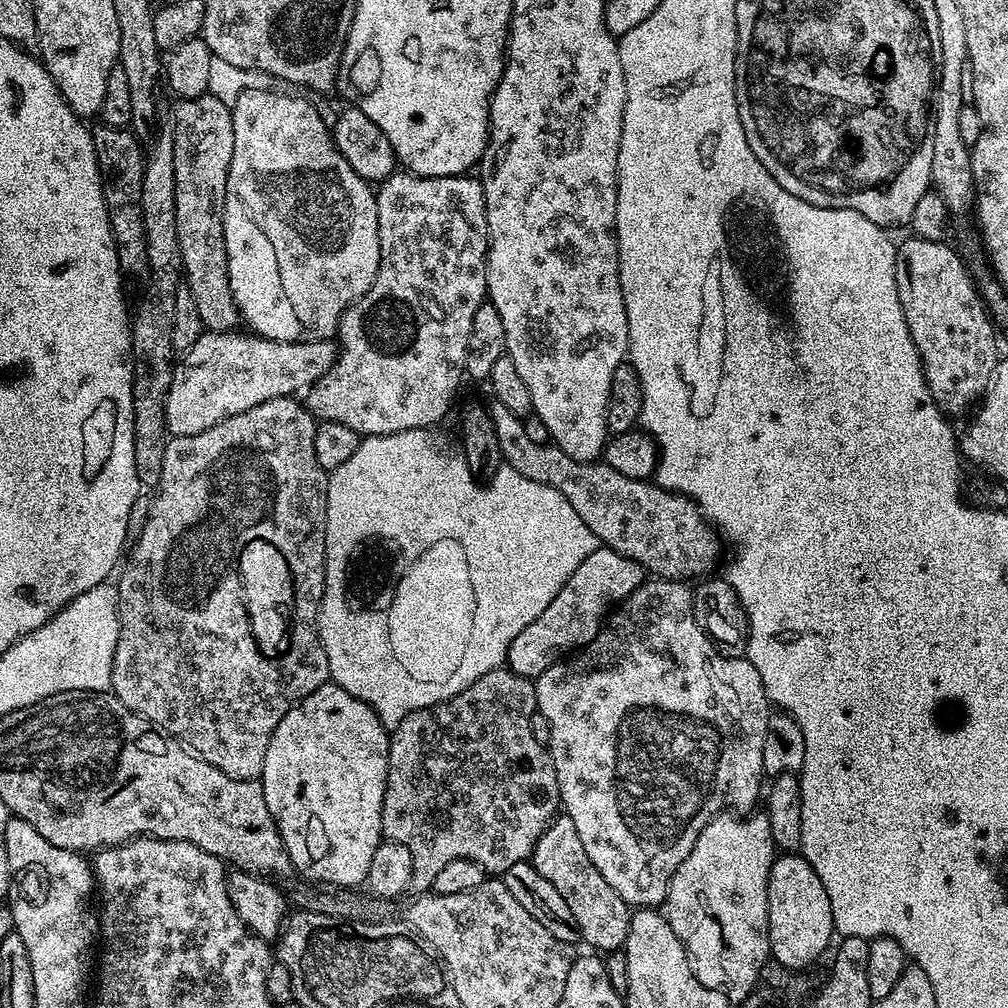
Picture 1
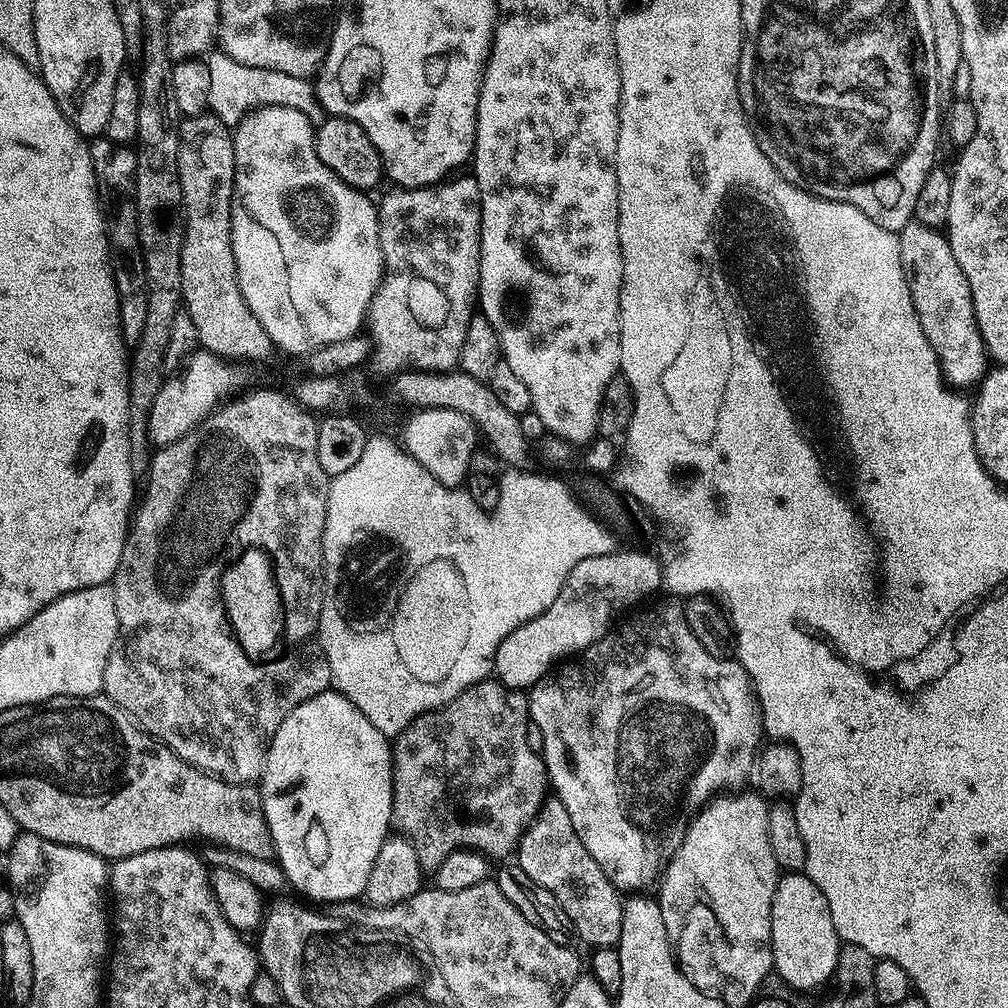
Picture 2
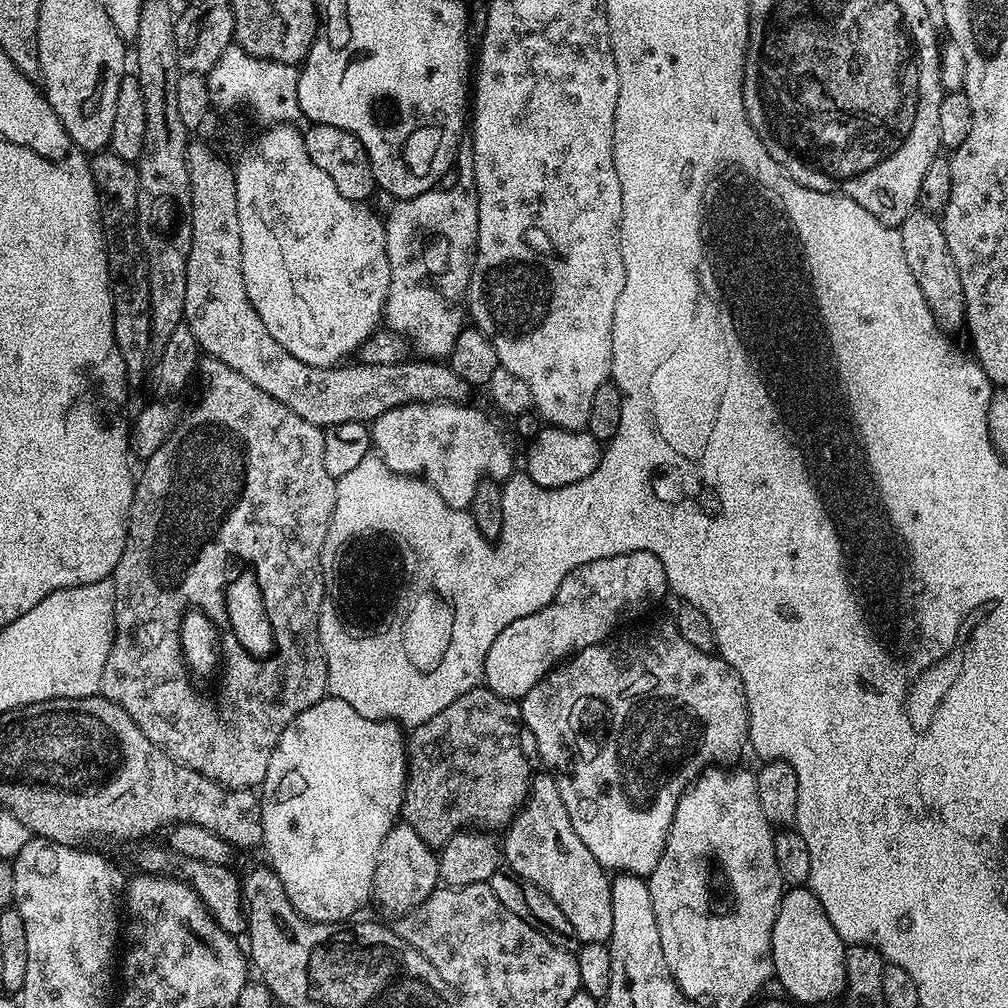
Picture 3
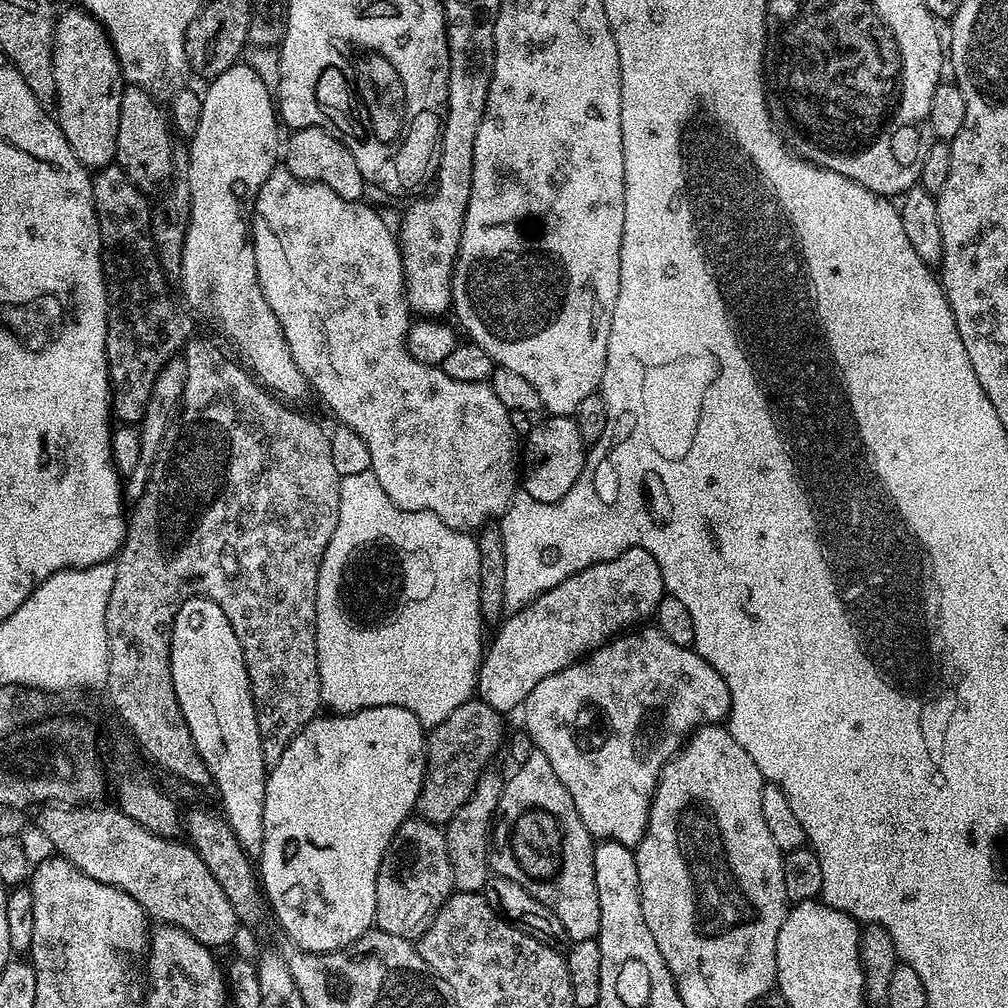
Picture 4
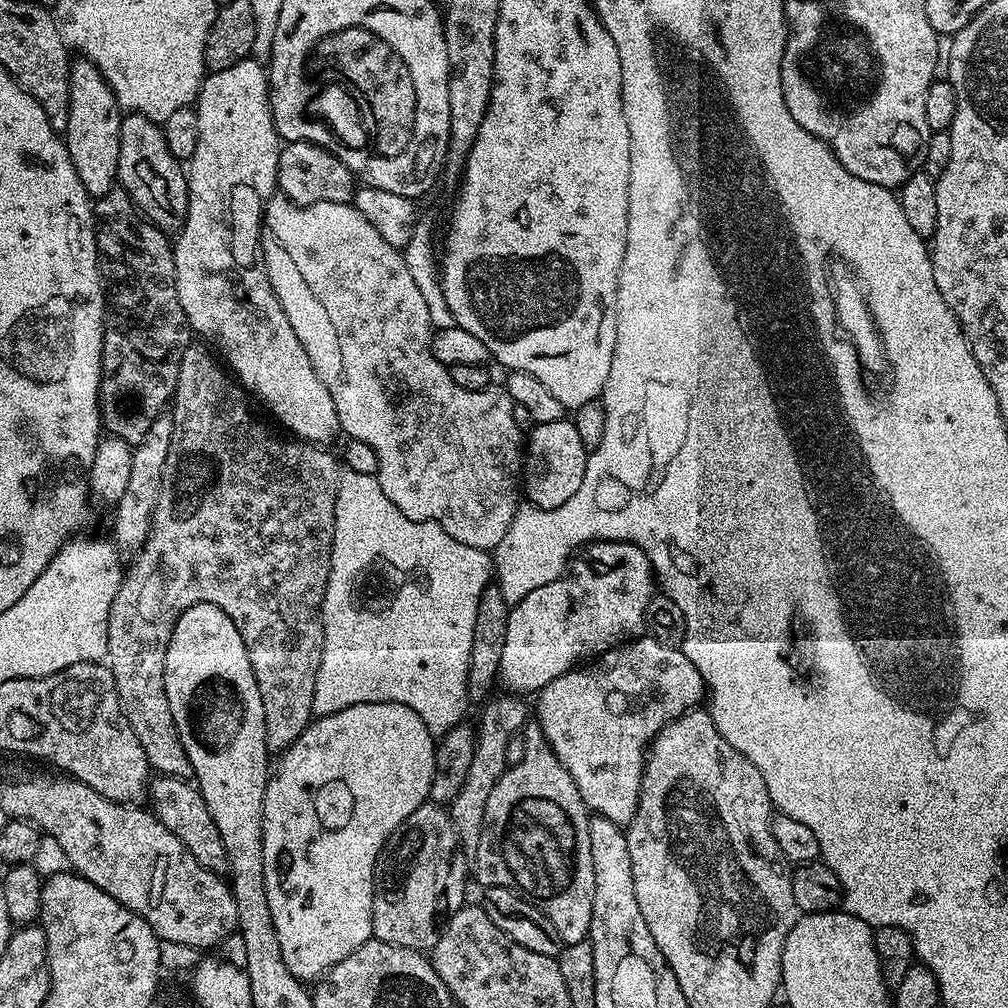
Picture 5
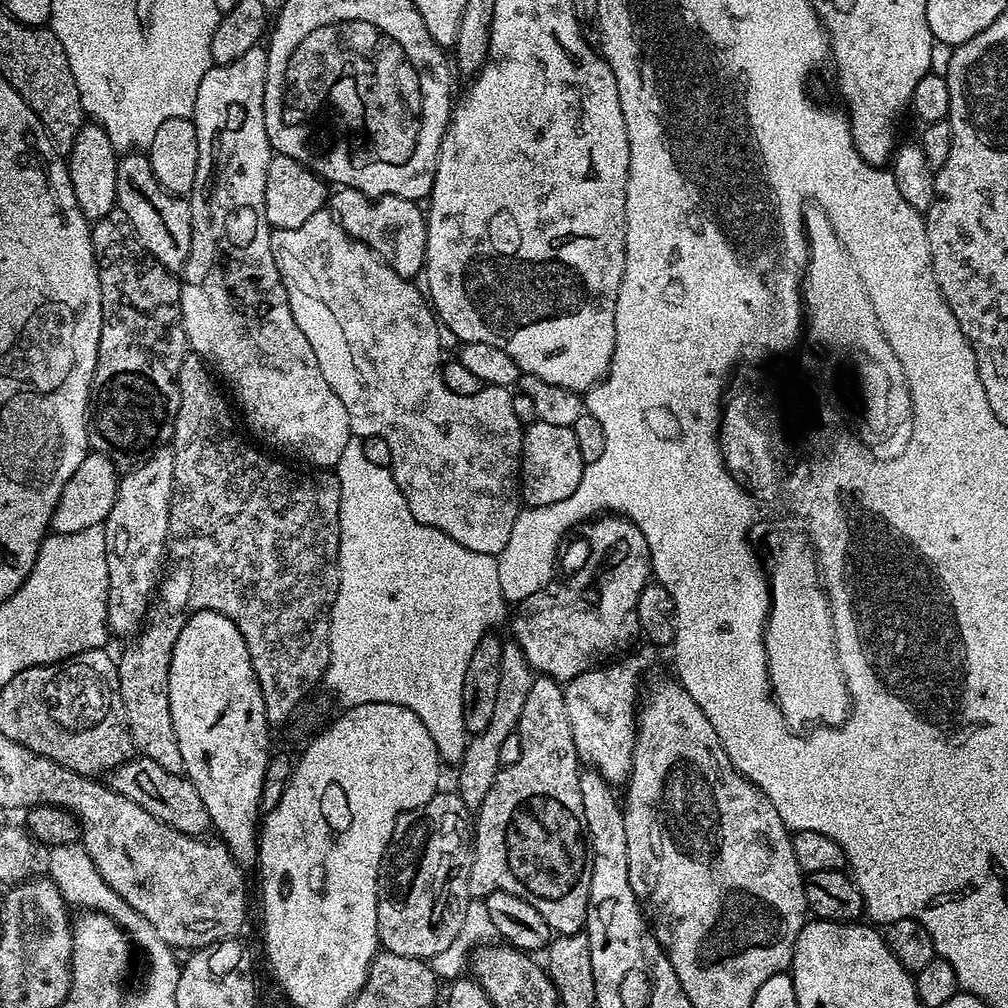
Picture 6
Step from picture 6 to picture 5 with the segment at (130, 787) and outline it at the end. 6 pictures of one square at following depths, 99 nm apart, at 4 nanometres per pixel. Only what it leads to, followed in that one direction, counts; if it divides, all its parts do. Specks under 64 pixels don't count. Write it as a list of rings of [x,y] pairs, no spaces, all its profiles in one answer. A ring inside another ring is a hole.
[[[157,775],[150,784],[150,804],[151,800],[156,819],[186,846],[186,850],[190,850],[190,854],[194,854],[194,858],[198,858],[198,862],[202,862],[202,866],[206,866],[206,870],[228,872],[228,855],[222,846],[218,826],[214,826],[214,818],[195,783],[179,776]]]

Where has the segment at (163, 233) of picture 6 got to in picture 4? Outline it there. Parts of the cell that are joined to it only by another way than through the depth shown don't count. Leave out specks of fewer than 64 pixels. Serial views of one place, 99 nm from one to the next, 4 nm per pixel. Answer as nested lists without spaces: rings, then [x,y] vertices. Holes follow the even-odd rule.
[[[128,84],[122,94],[122,106],[118,110],[118,142],[116,143],[115,163],[120,165],[121,170],[138,186],[141,192],[152,194],[156,187],[159,189],[165,183],[172,164],[172,138],[170,133],[170,120],[162,109],[156,105],[153,93],[146,88],[140,88],[136,84]]]

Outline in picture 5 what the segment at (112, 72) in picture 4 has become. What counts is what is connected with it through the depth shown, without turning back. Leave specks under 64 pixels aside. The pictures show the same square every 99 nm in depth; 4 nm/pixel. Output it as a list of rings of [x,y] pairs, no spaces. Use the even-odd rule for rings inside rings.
[[[87,58],[77,61],[68,70],[68,121],[62,139],[82,186],[89,197],[95,198],[118,184],[116,171],[122,109],[111,86],[104,81],[103,74],[93,66],[92,61]]]

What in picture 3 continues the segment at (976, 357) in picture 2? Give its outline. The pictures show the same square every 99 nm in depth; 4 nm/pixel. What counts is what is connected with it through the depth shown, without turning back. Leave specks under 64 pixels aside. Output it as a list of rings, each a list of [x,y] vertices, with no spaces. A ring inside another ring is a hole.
[[[914,210],[901,222],[898,231],[902,238],[902,254],[906,258],[906,266],[910,266],[910,274],[914,274],[914,282],[918,282],[922,298],[926,298],[941,329],[963,329],[966,321],[962,278],[958,278],[958,266],[954,266],[954,254],[950,254],[943,223],[933,213]]]

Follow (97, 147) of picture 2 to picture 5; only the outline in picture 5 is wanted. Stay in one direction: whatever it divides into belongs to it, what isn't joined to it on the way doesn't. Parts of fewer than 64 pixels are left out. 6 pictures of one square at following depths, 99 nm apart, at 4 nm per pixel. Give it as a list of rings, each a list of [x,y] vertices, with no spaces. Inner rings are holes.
[[[119,186],[111,188],[106,194],[95,197],[94,220],[96,226],[96,258],[100,265],[100,282],[104,285],[104,341],[102,342],[102,362],[100,363],[100,419],[103,431],[107,435],[117,436],[125,440],[126,443],[135,446],[138,442],[142,442],[143,435],[150,428],[150,422],[156,420],[157,416],[169,407],[170,401],[175,397],[178,366],[182,362],[182,350],[186,350],[186,346],[193,343],[194,333],[188,326],[188,319],[182,310],[182,302],[178,302],[176,267],[172,257],[174,248],[169,237],[160,229],[142,222],[140,209],[136,207],[136,203],[130,198],[130,194],[126,194],[126,190]]]

